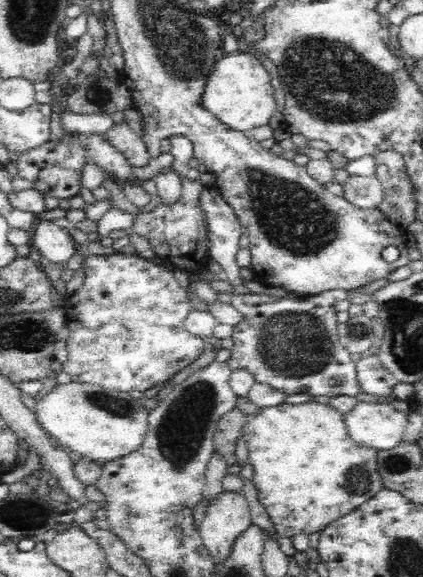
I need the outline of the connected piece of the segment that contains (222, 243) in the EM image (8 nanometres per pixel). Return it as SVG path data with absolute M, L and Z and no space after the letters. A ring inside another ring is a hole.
M211 186L201 191L201 206L209 219L211 258L223 268L231 286L243 284L241 266L236 261L240 249L239 236L242 232L233 208L225 202L219 191Z

